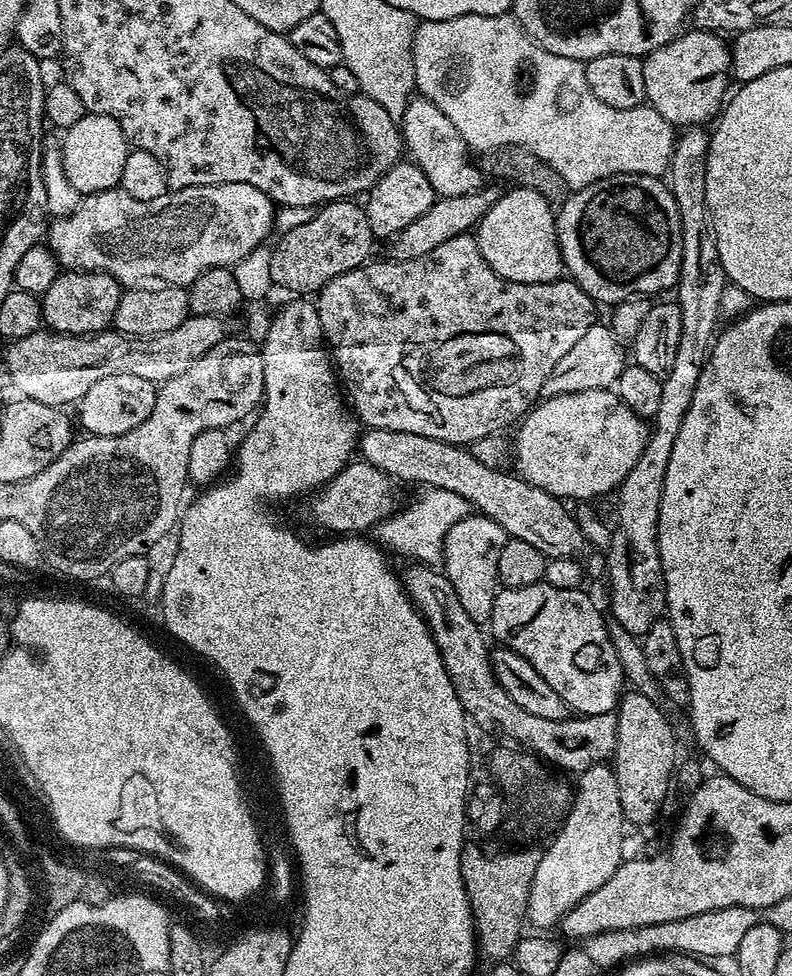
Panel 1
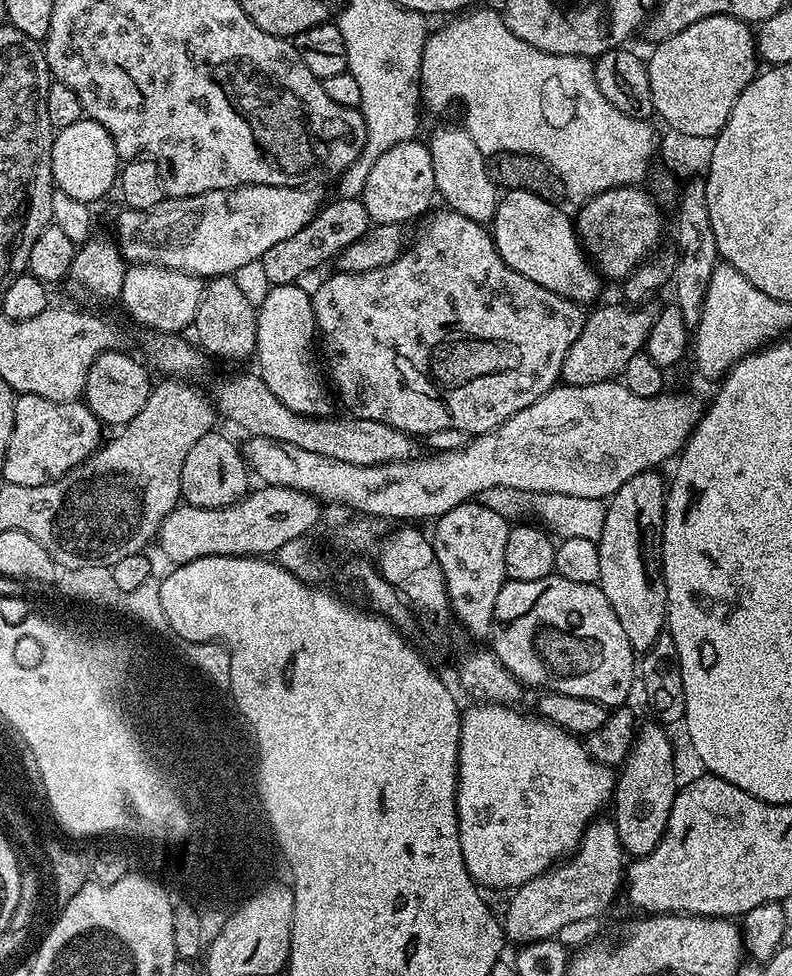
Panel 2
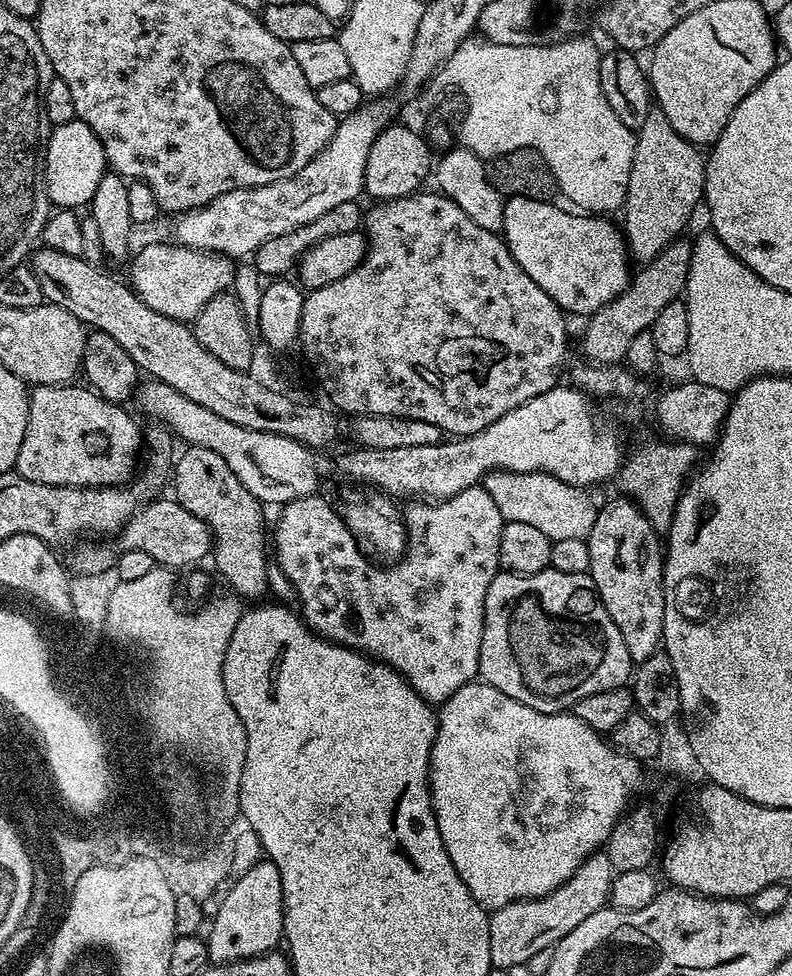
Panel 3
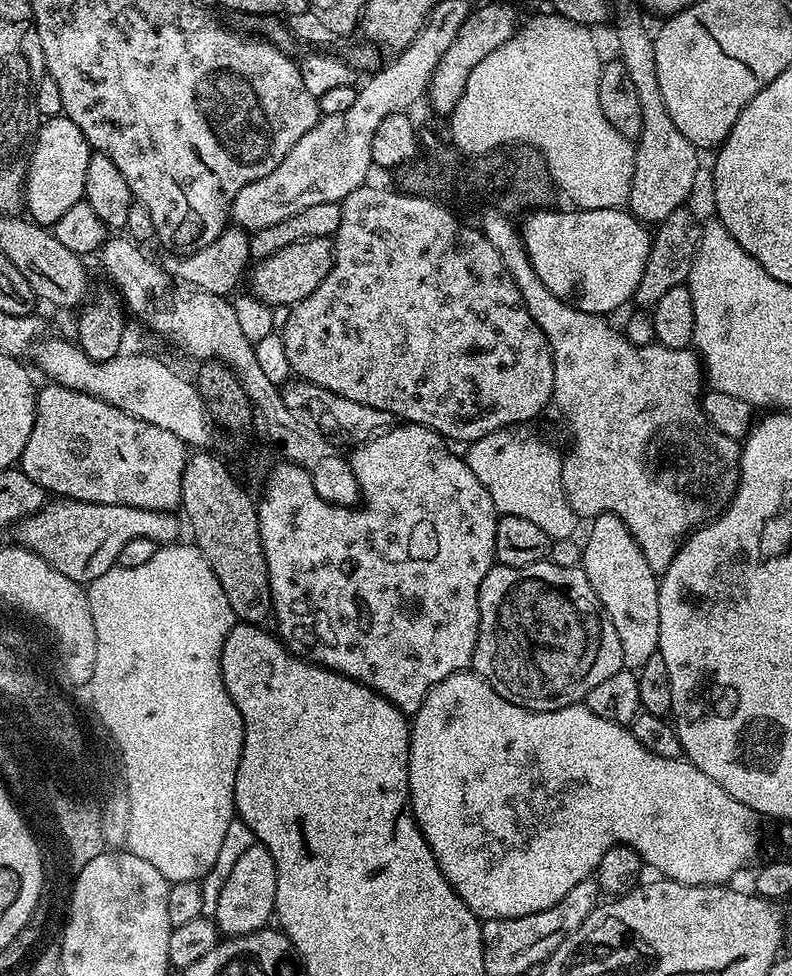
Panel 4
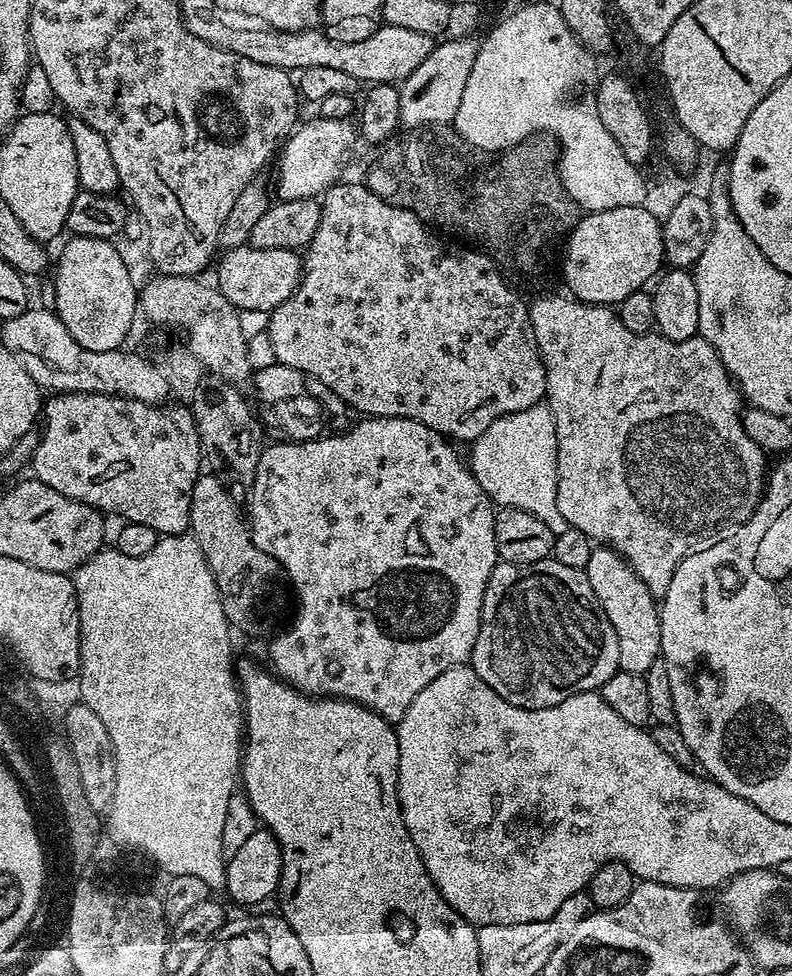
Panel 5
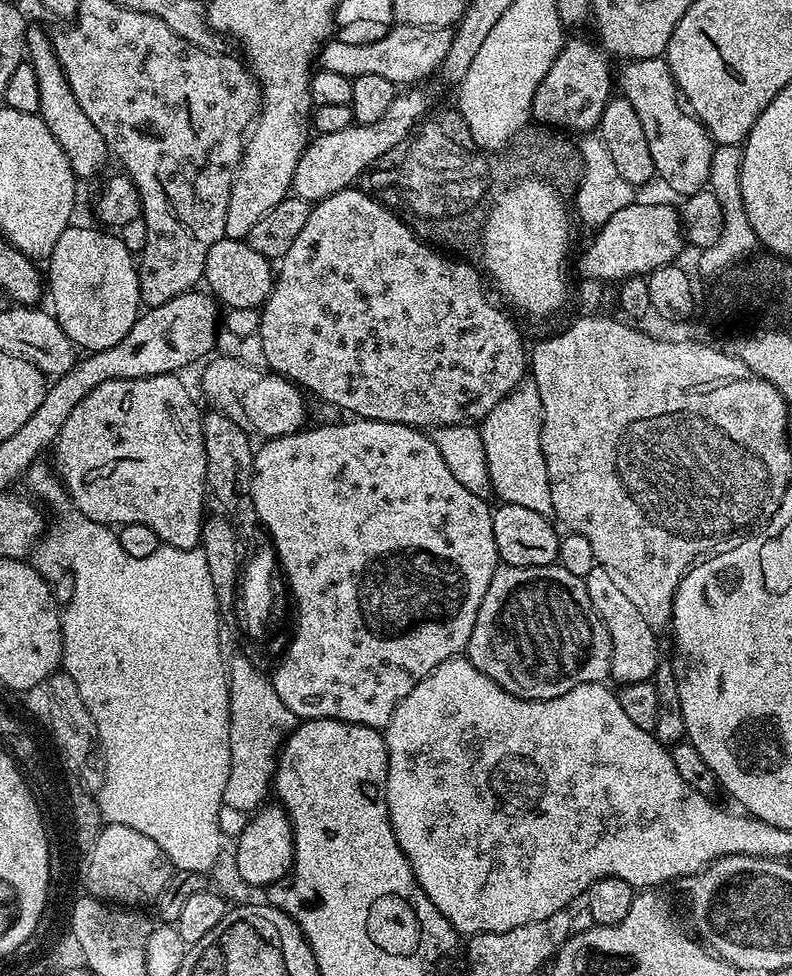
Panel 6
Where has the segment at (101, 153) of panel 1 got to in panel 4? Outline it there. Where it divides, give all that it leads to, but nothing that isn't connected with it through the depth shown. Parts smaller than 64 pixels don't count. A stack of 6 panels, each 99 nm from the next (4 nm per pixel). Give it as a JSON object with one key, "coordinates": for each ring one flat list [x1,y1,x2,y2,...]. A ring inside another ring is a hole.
{"coordinates":[[49,116,39,125,30,145,24,177,24,204,31,219,37,224,51,226,62,218,62,214,66,214,66,210,70,210,70,206,84,199,86,166,92,153,88,139,68,116]]}

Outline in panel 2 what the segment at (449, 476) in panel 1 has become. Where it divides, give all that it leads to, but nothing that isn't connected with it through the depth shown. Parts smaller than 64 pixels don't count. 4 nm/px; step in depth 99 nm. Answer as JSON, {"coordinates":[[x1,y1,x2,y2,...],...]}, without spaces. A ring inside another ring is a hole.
{"coordinates":[[240,372,237,376,228,376,224,385,220,388,220,397,215,397,214,407,221,417,224,416,232,424,237,424,242,431,248,432,249,437,261,436,267,440,279,440,281,444,289,448,301,448,310,450,314,454,322,454,326,458,338,458,338,462,354,462,356,466,374,466,375,464,389,464,390,462,402,462,403,460,415,460,421,455,422,448,416,445,415,435,398,430,386,422,378,422,370,418,358,418,351,414,335,416,303,416,294,410,290,410,282,402,282,398,276,397,266,386,266,382,259,375,248,372]]}

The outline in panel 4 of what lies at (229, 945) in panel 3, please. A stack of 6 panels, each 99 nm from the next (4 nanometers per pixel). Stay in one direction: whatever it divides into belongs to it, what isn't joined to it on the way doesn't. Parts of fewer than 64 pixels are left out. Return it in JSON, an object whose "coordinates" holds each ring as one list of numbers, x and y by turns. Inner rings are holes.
{"coordinates":[[256,842,239,856,214,902,214,908,216,926,228,938,257,932,273,919,276,911,276,863,263,844]]}

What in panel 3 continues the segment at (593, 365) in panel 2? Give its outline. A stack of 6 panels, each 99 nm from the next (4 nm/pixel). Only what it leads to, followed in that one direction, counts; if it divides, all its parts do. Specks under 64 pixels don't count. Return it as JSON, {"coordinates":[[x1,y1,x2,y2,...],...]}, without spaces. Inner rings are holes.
{"coordinates":[[687,239,675,240,658,258,654,258,648,264,639,269,640,273,633,275,628,285,610,302,603,304,597,312,587,317,584,328,584,352,589,361,593,364,614,364,619,365,624,360,626,349,630,347,630,341,643,332,651,329,654,318,662,314,662,309,670,306,670,302,681,299,685,295,688,286,688,275,690,274,690,258,692,257,692,245]]}

